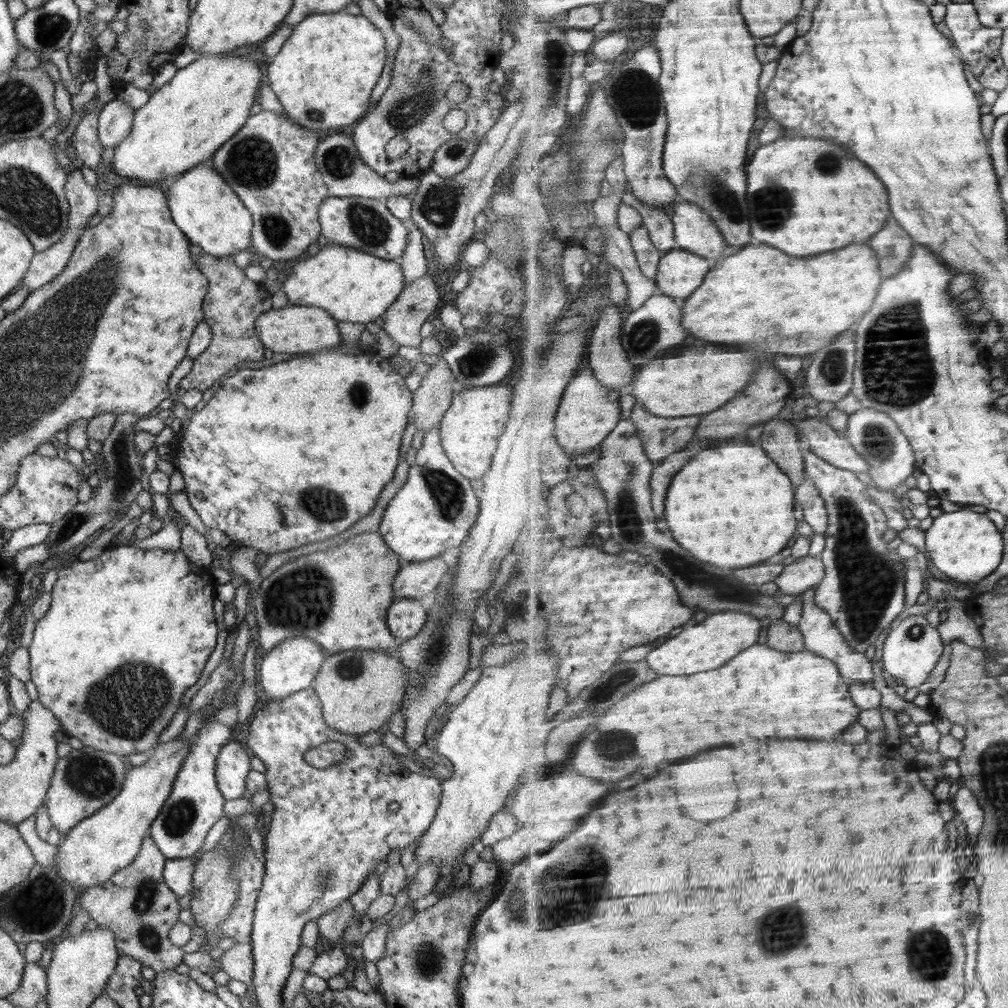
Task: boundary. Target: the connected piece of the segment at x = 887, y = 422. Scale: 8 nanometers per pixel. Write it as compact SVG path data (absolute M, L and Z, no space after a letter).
M864 407L849 417L847 437L856 450L871 464L870 476L873 484L882 490L896 490L917 469L917 456L906 434L899 424L887 413Z

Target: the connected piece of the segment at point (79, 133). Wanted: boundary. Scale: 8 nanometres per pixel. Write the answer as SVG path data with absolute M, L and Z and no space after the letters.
M90 113L81 119L78 126L74 128L74 134L72 134L69 144L74 148L77 158L82 160L84 166L96 171L104 151L97 136L98 115Z

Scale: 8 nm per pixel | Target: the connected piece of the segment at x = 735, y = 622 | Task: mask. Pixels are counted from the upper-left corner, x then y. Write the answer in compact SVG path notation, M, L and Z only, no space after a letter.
M722 612L708 618L702 624L688 625L678 636L668 639L664 644L655 648L647 658L650 666L658 672L659 676L672 674L672 676L688 676L696 672L708 672L726 666L738 654L747 651L760 640L764 630L762 619L744 612Z

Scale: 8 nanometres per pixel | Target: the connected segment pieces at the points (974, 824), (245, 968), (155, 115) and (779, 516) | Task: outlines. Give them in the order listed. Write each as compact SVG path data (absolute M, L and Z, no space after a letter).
M966 786L960 788L956 794L955 806L967 826L968 836L971 838L970 843L975 847L987 822L986 811L980 804L979 797Z
M236 943L219 959L221 969L234 980L253 984L253 952L251 943Z
M234 54L200 57L186 68L178 70L174 78L165 83L160 90L151 90L148 103L135 112L130 135L115 146L111 164L113 172L124 178L125 182L151 185L166 178L172 180L175 175L182 174L199 164L209 163L213 154L244 127L251 115L250 108L259 97L264 73L264 65Z
M726 441L724 446L720 448L714 448L714 450L706 450L702 454L698 454L676 478L674 478L674 484L670 487L670 494L668 494L668 522L670 522L670 528L672 532L676 534L676 540L688 548L690 552L694 552L694 556L702 558L704 562L710 562L710 564L716 564L716 566L722 566L722 568L746 568L746 566L754 566L754 564L760 564L776 554L780 554L788 544L790 540L794 538L794 534L799 531L799 522L796 520L796 502L797 491L794 490L794 484L792 484L792 478L780 470L777 462L774 462L763 446L752 446L752 444L744 444L744 442L732 442Z

